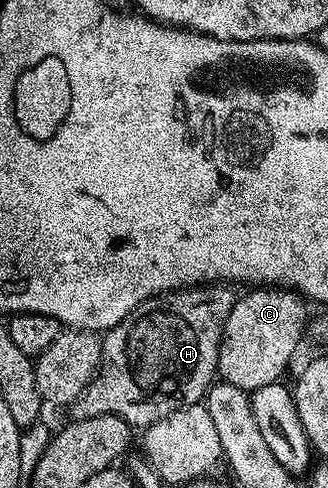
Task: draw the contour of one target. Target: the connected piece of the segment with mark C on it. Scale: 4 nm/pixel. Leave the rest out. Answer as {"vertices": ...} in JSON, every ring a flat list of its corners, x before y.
{"vertices":[[255,286,244,292,247,293,245,293,244,296,242,293,242,295,236,299,233,310,225,322,225,330,223,331,221,346,219,347,219,366,217,369,217,376,222,383,232,384,233,386,237,386,239,389,241,389,242,392,250,394,252,392,256,392,261,386,269,386,270,384,282,381,284,379,283,371,290,366,291,359,294,358,295,351,298,350,299,343,302,342,303,336,305,340,305,333,309,328,309,315,307,316,306,306,308,307,308,305,305,303,304,297,300,296,297,292,290,291,285,288,273,288,270,286]]}

